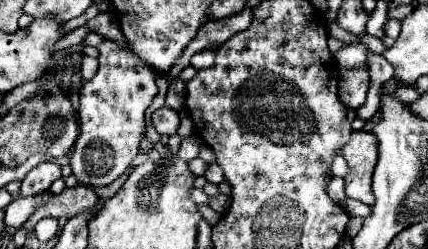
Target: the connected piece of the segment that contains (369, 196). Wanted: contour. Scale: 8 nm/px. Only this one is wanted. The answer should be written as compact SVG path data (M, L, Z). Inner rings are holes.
M364 130L352 132L350 142L342 148L342 156L346 158L346 162L350 166L348 176L344 178L346 196L372 206L374 194L372 194L370 176L372 176L374 164L378 160L376 138L370 132L364 132Z

